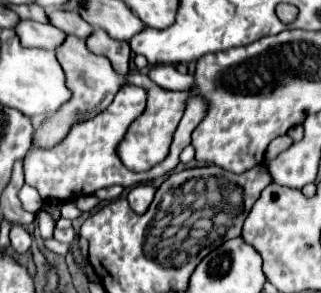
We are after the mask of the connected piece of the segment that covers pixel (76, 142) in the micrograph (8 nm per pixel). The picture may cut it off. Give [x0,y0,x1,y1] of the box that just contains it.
[24,85,206,203]

